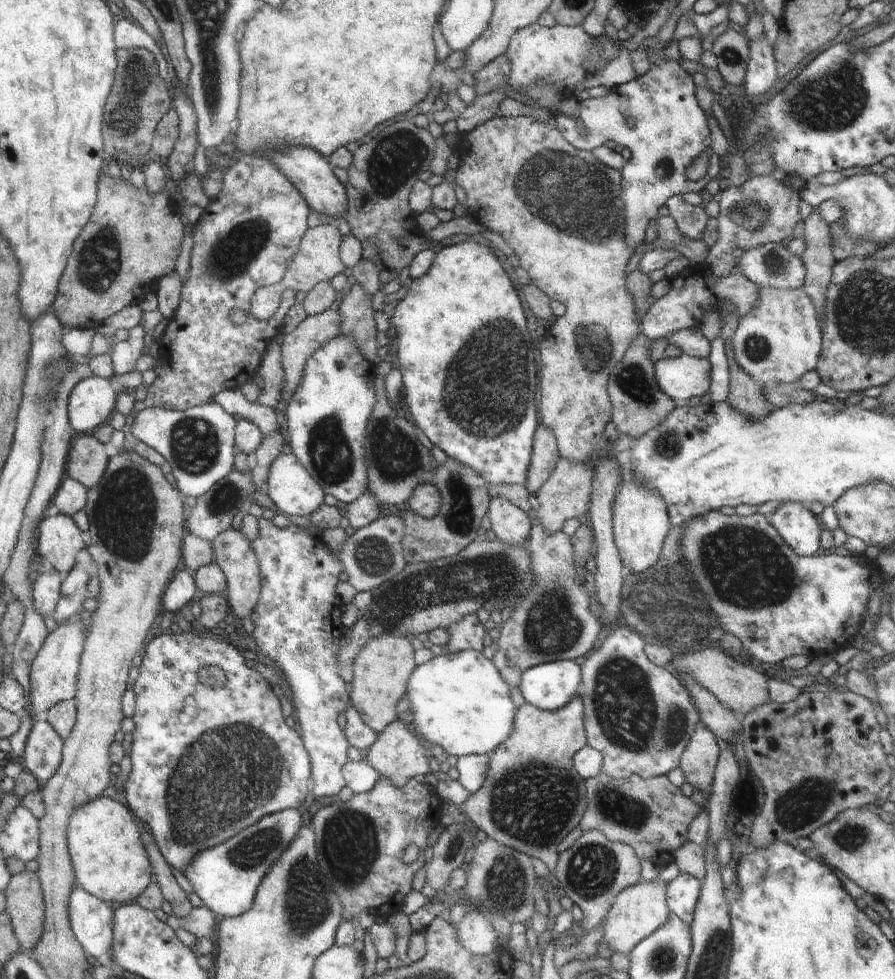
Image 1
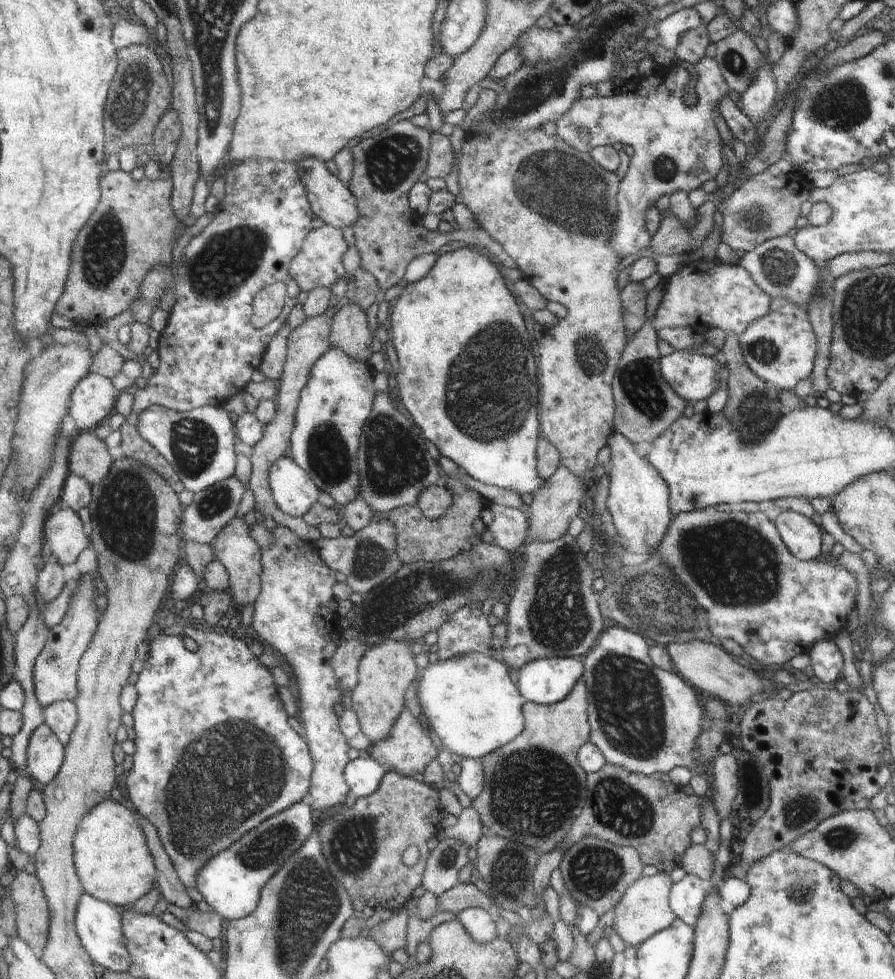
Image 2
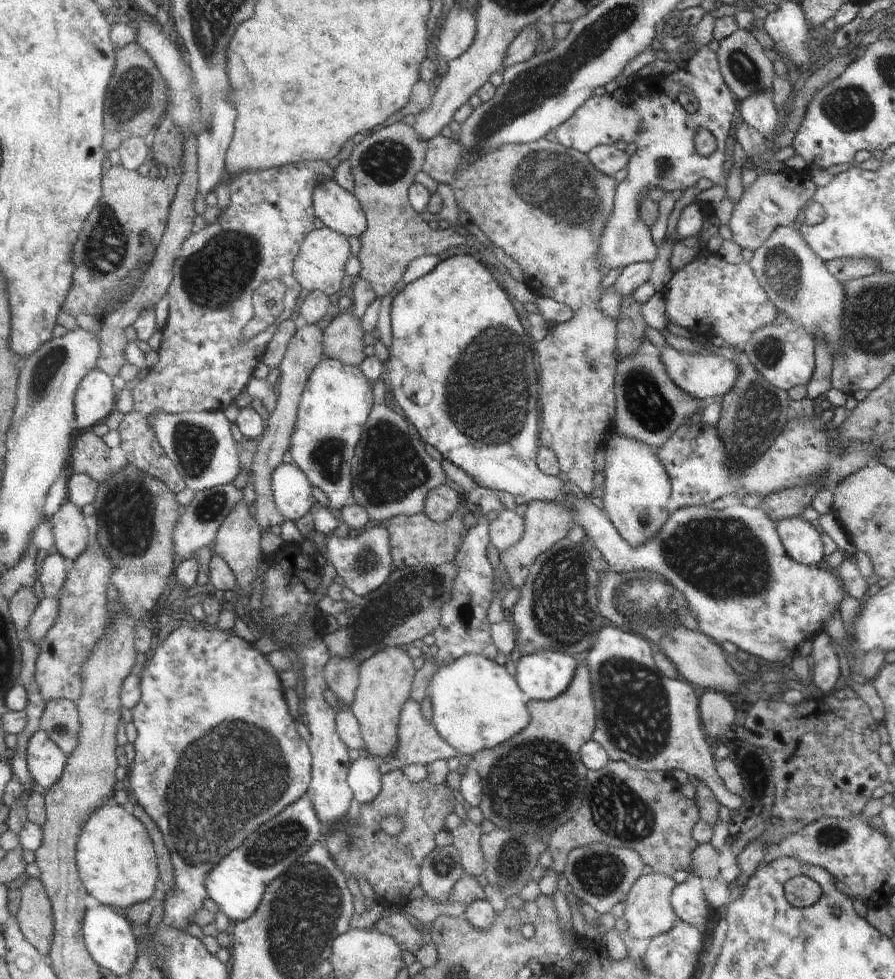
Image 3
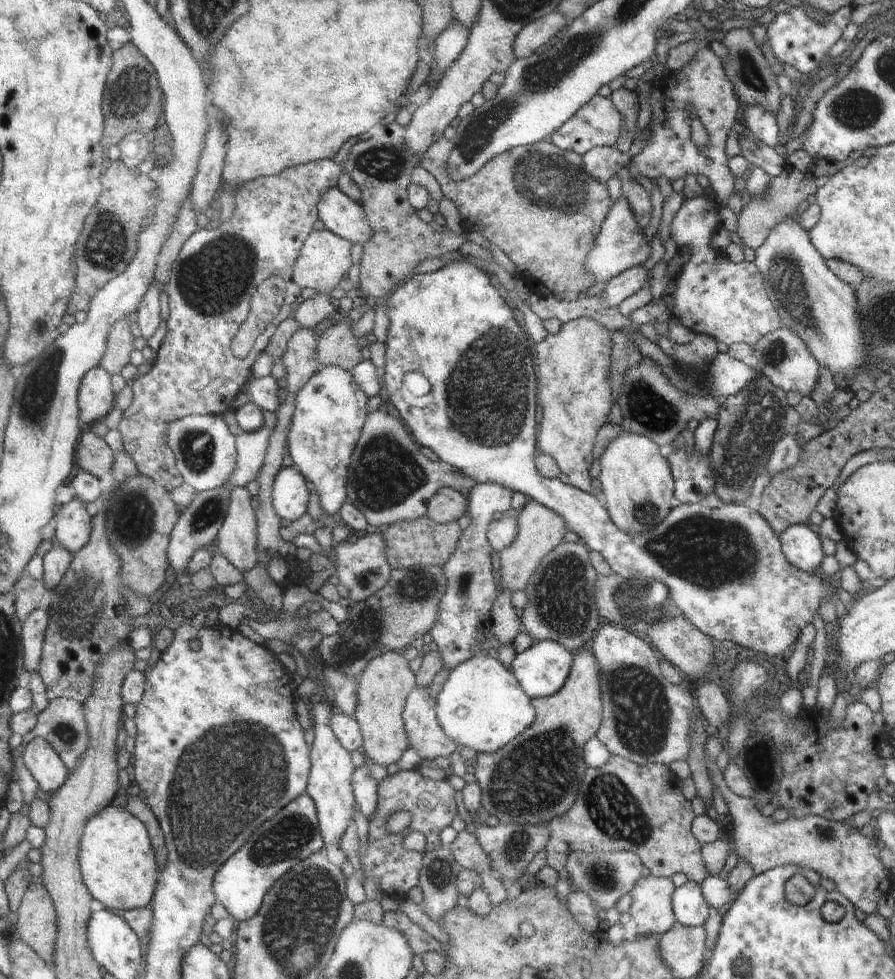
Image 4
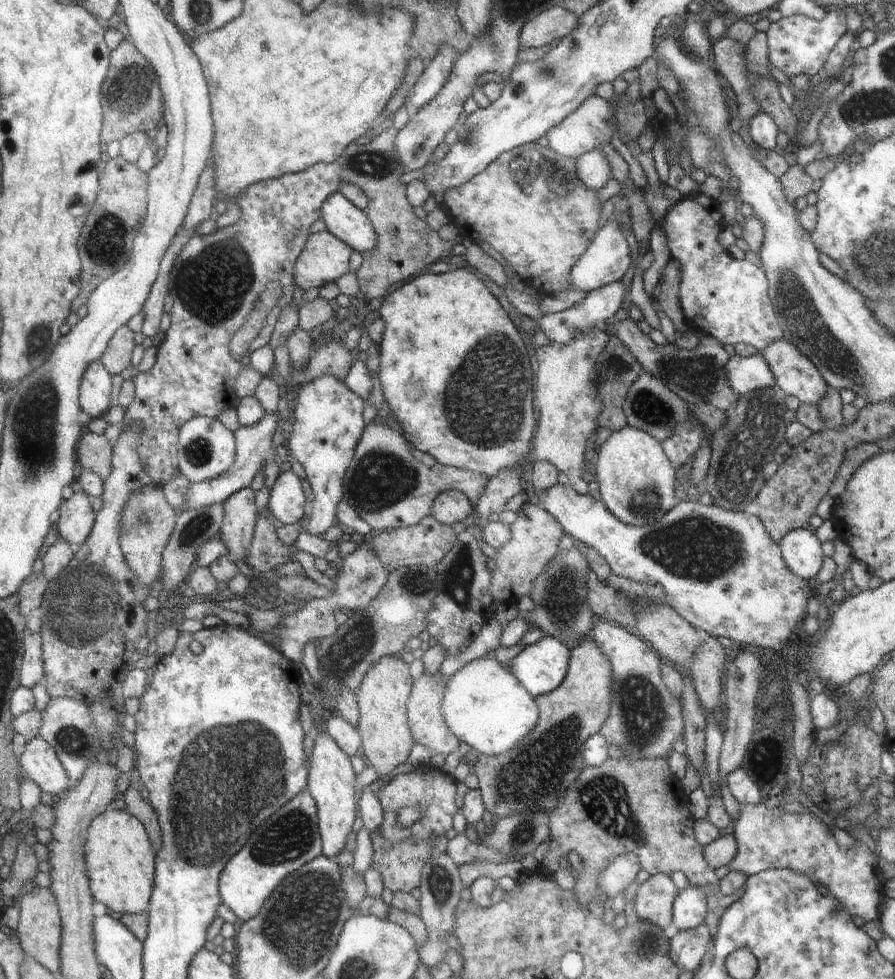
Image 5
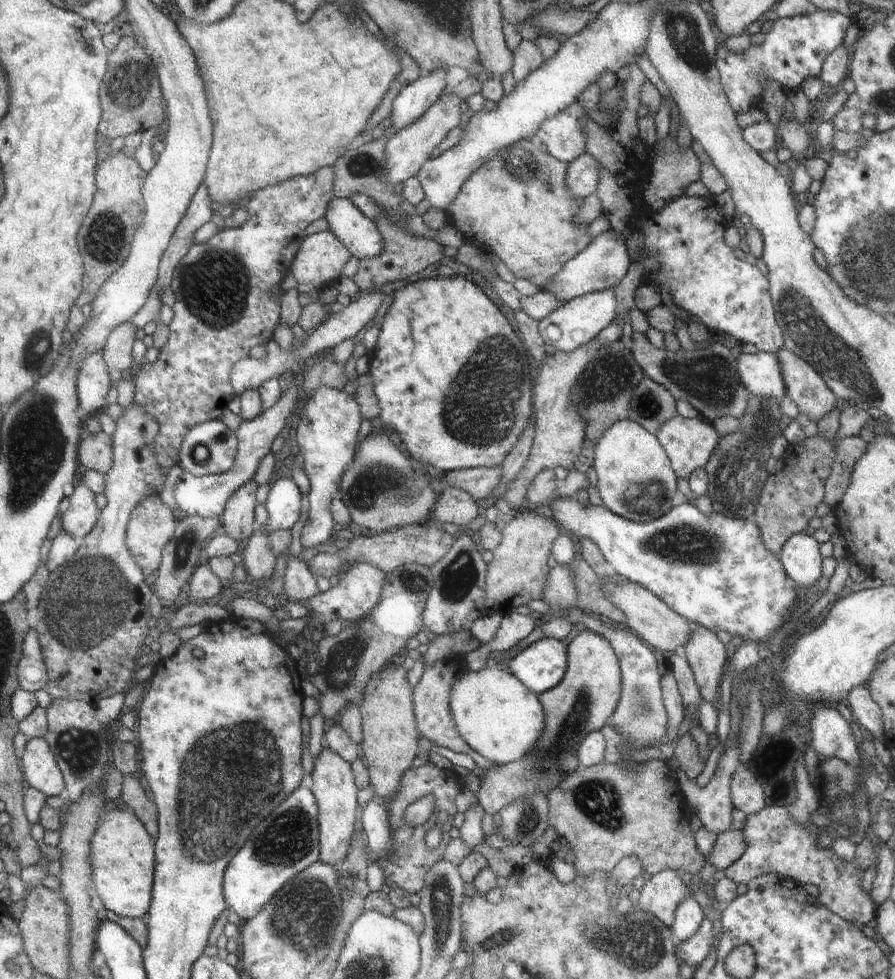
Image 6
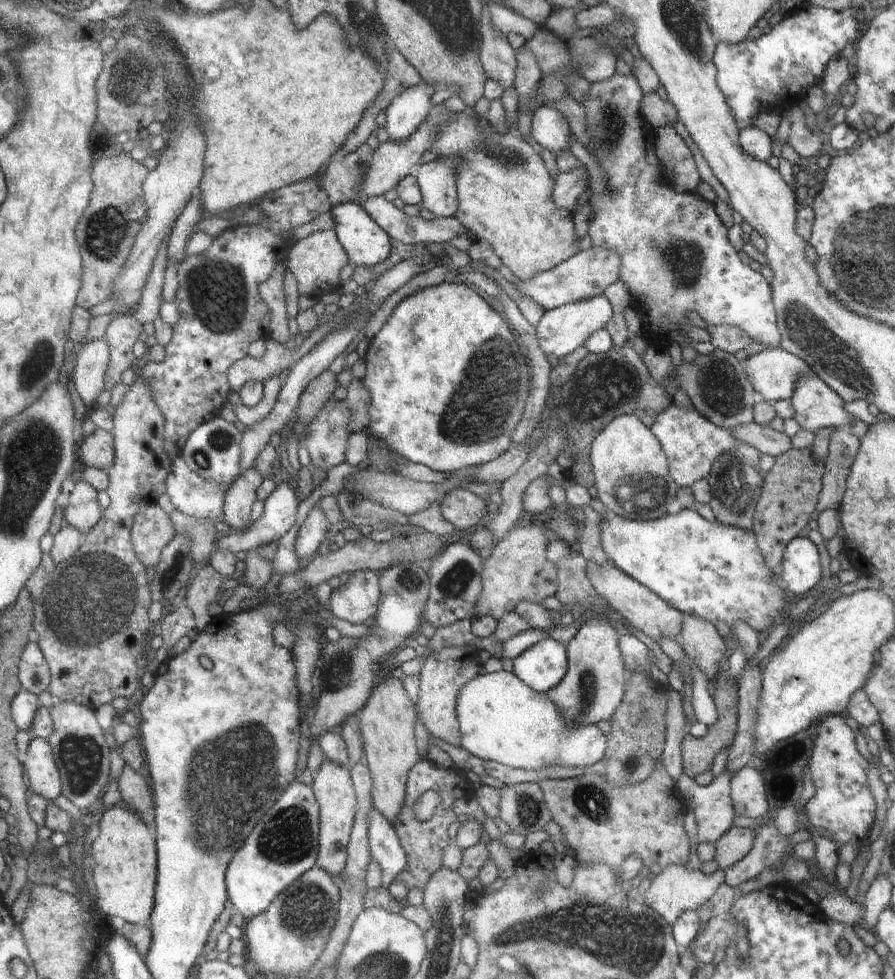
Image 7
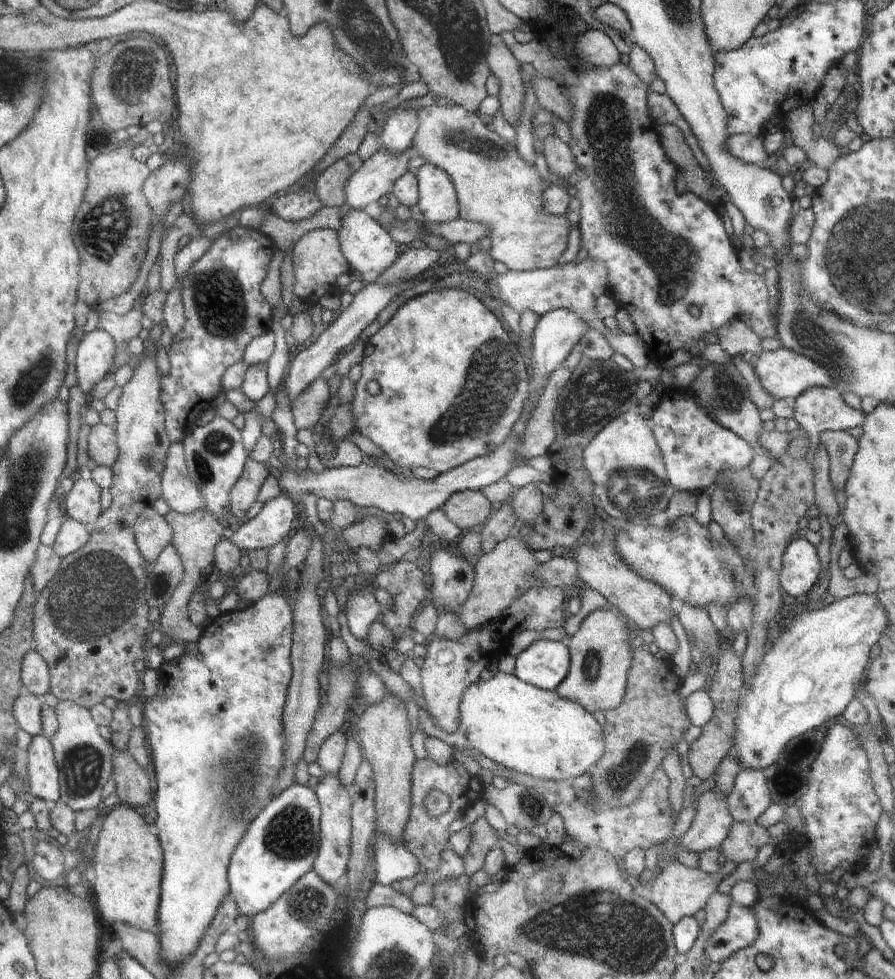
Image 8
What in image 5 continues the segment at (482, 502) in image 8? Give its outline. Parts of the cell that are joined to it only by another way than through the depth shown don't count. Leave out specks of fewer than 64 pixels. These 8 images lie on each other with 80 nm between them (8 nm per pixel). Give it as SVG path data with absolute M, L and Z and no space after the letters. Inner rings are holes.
M454 489L442 491L433 500L431 515L443 525L462 522L472 510L468 499L462 491Z

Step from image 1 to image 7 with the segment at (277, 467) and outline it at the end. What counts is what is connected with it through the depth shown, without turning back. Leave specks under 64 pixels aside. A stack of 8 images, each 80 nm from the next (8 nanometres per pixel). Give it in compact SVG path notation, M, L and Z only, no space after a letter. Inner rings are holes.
M278 483L264 501L262 517L252 522L245 533L236 531L220 534L217 550L238 554L242 550L246 552L278 541L297 521L296 493L290 488L290 484Z

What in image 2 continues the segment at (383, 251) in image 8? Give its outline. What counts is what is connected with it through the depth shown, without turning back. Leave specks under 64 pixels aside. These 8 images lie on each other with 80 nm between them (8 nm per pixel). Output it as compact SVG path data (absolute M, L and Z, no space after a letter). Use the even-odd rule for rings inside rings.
M300 157L297 162L299 179L306 190L308 202L311 202L313 213L326 225L344 228L358 221L359 213L351 190L337 176L328 171L324 161L316 157Z

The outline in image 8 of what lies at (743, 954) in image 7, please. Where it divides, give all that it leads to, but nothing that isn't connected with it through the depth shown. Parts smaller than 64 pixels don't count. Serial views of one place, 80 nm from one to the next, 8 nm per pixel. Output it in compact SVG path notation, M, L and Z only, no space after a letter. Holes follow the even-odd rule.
M734 902L727 920L712 931L705 944L707 963L722 962L737 950L754 944L759 934L759 923L751 908Z

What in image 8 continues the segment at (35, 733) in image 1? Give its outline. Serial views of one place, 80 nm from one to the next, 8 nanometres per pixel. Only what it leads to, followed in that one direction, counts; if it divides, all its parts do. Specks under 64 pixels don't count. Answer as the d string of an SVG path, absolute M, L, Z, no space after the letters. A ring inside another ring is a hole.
M46 735L33 737L29 748L28 786L31 797L40 797L53 804L62 800L61 770L54 742Z

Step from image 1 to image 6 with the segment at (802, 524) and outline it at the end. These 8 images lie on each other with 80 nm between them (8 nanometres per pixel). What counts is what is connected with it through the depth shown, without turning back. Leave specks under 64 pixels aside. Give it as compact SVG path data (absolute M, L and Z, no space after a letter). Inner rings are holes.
M808 531L787 538L778 556L783 569L795 582L795 586L810 586L822 574L822 554L818 542L808 536Z

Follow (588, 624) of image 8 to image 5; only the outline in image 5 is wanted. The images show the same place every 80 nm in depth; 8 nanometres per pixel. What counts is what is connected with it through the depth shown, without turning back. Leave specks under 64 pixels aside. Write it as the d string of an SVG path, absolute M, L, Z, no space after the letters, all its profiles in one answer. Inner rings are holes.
M594 638L584 639L576 644L572 648L571 668L568 669L566 680L558 689L536 698L539 720L535 728L510 752L500 757L480 755L478 761L473 765L479 780L479 789L485 809L500 818L528 811L533 813L543 811L550 815L550 812L556 810L567 790L574 785L572 782L575 782L586 766L583 761L583 748L586 742L600 732L610 714L612 686L614 682L612 682L610 659L603 653Z

